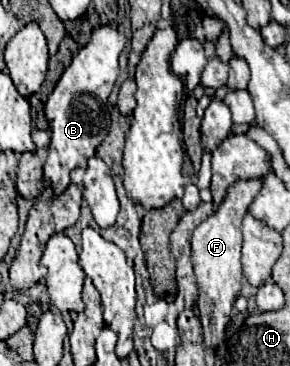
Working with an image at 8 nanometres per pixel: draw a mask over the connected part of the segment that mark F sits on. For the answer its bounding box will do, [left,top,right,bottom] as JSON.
[191,180,261,350]

